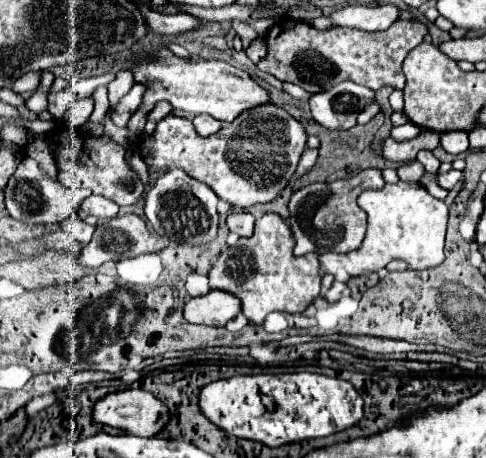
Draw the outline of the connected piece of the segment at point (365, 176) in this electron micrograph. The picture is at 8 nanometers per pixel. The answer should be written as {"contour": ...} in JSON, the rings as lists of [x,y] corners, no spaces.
{"contour":[[[361,169],[349,179],[337,179],[333,183],[311,183],[293,193],[289,201],[289,223],[295,231],[295,255],[311,251],[347,251],[347,235],[365,235],[365,211],[357,205],[357,197],[367,189],[381,189],[385,185],[379,169]]]}

